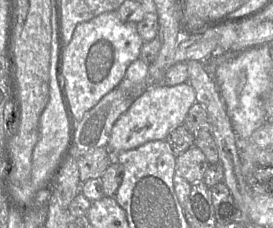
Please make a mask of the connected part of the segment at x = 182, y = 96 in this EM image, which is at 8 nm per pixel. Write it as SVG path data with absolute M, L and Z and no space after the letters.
M189 82L175 86L163 83L149 87L114 124L107 148L113 157L135 149L147 142L166 140L167 136L184 123L191 106L196 102L196 92Z

